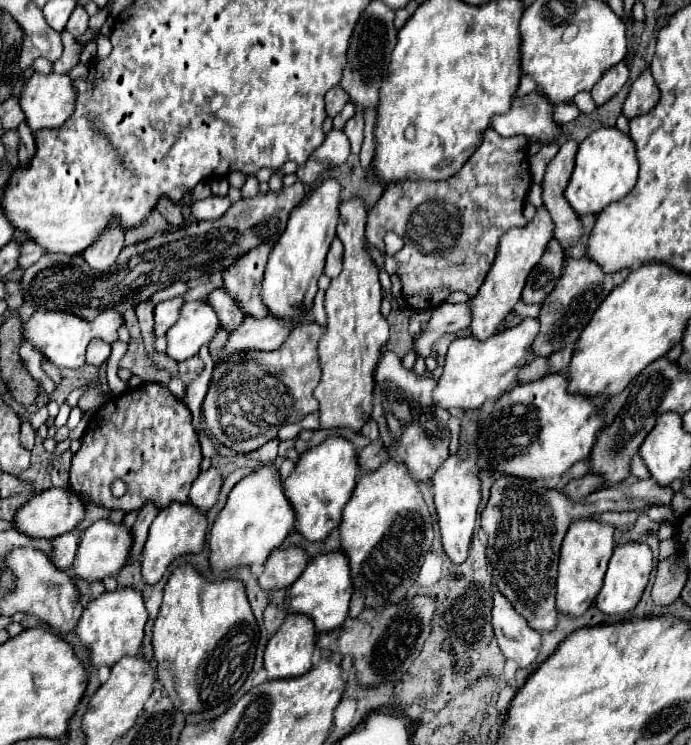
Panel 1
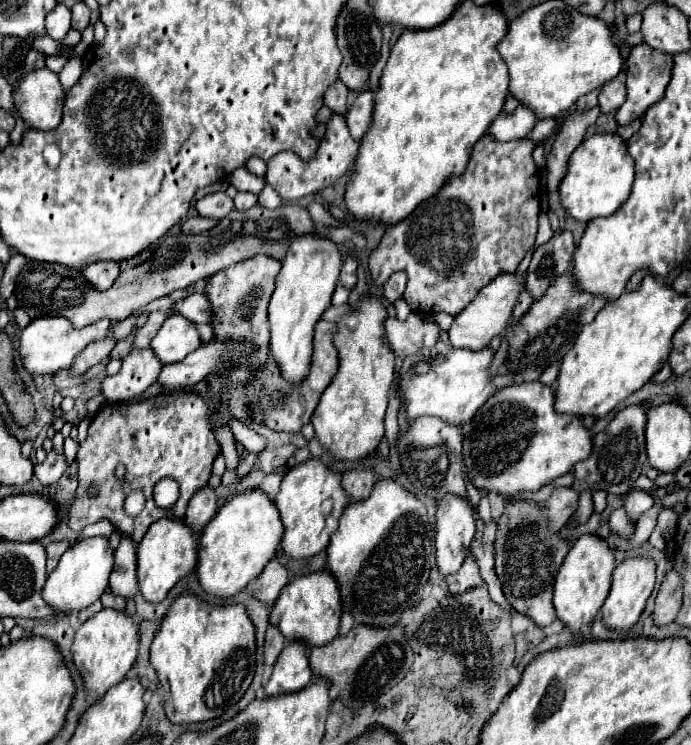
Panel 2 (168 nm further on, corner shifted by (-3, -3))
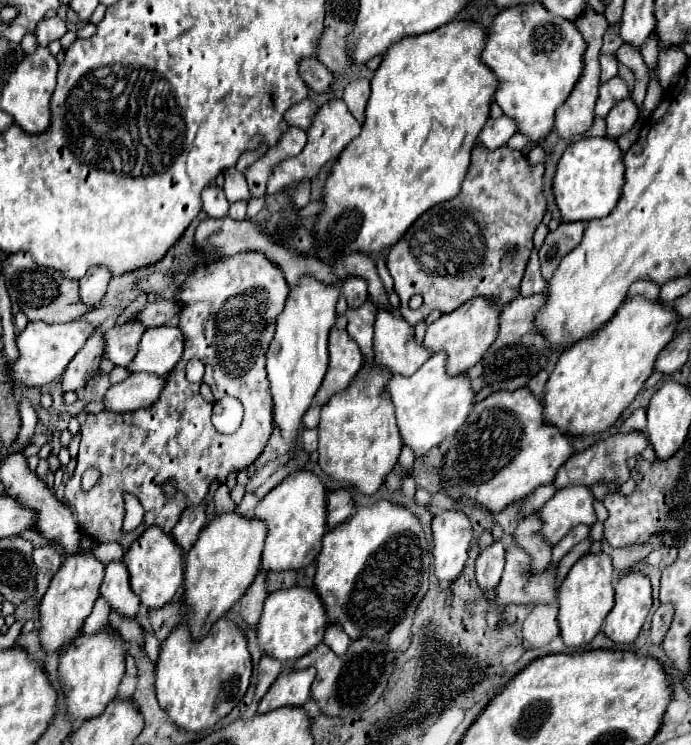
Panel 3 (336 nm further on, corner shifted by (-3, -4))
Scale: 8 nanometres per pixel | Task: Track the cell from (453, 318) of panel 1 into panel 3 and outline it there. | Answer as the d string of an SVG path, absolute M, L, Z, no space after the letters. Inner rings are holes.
M384 308L378 310L374 322L374 358L380 366L388 368L392 374L410 376L430 356L432 350L416 342L414 328L404 322L404 318Z

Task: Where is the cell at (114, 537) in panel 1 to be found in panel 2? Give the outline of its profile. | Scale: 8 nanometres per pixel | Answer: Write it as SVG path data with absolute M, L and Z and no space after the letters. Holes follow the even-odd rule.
M90 537L78 541L62 555L58 567L48 575L48 581L42 589L42 597L58 613L82 611L90 607L94 601L98 601L100 595L106 591L112 565L114 565L114 549L108 545L108 539Z

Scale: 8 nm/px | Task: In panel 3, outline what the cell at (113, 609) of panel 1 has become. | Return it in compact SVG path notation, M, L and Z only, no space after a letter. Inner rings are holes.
M102 628L96 634L80 634L66 652L60 656L60 680L66 692L68 714L72 722L84 722L104 712L110 700L116 698L116 690L126 672L126 642L110 628Z

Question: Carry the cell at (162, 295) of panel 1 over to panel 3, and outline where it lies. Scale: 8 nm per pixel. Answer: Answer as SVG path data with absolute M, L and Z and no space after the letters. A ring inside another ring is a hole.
M96 330L64 370L60 378L64 392L84 388L84 384L98 372L102 360L102 348L104 348L104 334Z

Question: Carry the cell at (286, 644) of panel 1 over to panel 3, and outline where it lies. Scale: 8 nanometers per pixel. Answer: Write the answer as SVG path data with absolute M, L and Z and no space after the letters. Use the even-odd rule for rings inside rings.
M282 670L280 678L268 688L266 696L260 700L258 712L270 712L282 706L304 706L310 696L310 684L316 670Z

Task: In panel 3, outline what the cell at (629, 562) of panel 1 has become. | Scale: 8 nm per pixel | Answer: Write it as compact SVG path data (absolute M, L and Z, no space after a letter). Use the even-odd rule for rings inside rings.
M626 572L618 578L614 592L614 608L604 620L602 632L618 644L634 642L652 608L650 578L642 572Z

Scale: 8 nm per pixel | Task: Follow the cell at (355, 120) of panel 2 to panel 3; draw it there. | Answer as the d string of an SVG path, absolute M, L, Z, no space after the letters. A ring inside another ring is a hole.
M354 80L346 86L344 90L344 104L348 106L350 114L362 124L364 122L364 110L366 110L366 102L370 98L370 80Z

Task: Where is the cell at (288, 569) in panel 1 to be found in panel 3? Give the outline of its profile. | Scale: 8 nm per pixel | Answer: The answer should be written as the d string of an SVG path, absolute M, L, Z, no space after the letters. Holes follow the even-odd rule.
M260 570L256 580L250 584L250 588L246 590L246 594L240 598L240 614L242 618L250 624L250 626L256 626L258 624L258 618L260 618L260 610L264 606L264 600L266 596L270 594L268 592L268 582L266 582L266 576L268 572L266 570Z

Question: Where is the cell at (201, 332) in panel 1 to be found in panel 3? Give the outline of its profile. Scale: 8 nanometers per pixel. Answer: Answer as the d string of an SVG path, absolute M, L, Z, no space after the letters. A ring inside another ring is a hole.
M156 326L148 328L142 336L138 354L130 362L130 372L168 374L184 352L184 336L178 326Z

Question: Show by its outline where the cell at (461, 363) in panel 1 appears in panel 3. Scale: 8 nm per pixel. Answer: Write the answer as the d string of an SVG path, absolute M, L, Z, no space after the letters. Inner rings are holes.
M432 354L412 376L392 376L388 392L396 406L396 422L404 444L408 444L416 456L424 456L428 448L440 446L448 436L454 436L456 430L466 422L476 392L466 374L450 376L446 370L446 354Z

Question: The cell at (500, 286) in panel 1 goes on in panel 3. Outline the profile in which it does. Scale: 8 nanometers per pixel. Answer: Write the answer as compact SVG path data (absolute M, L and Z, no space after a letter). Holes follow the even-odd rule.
M476 296L476 298L468 300L464 306L460 306L458 310L454 310L452 314L444 314L436 322L432 322L426 330L424 344L432 352L446 350L446 354L448 354L448 372L452 376L460 374L460 372L466 372L476 362L480 362L484 352L492 346L492 342L496 342L500 310L502 310L502 306L492 306L492 302L488 302L488 298Z

